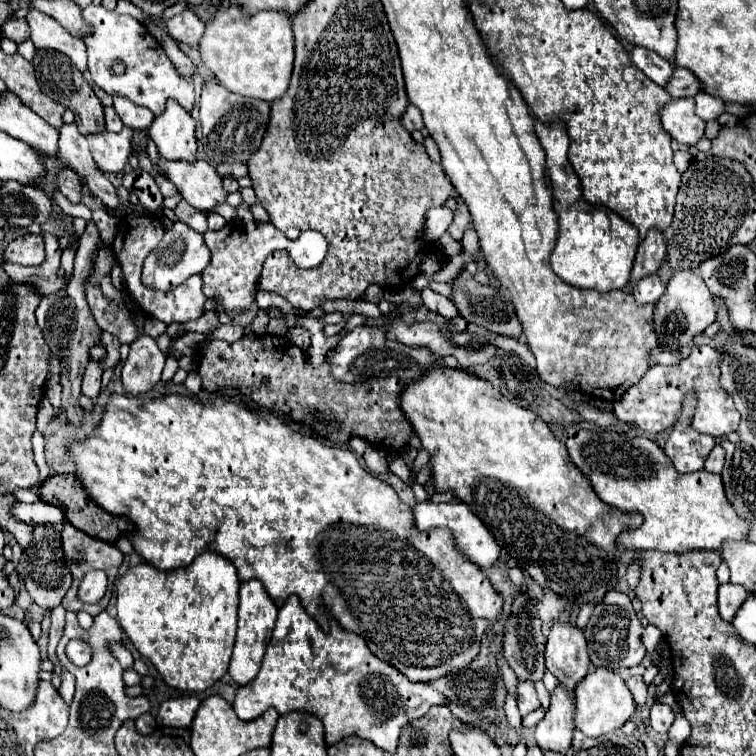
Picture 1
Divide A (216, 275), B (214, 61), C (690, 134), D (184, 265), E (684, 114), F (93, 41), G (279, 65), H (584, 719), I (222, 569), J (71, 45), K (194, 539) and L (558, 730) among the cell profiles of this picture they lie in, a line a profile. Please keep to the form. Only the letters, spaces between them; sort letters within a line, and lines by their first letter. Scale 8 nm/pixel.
A
B G
C E
D
F
H
I
J
K
L

